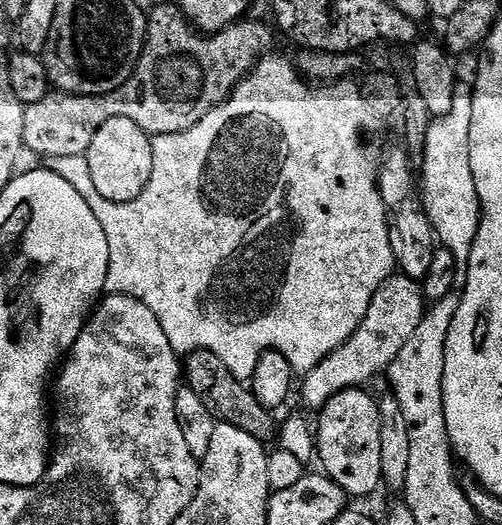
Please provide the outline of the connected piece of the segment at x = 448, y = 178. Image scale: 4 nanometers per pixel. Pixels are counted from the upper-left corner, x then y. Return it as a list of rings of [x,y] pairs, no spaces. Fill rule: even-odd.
[[[458,90],[449,115],[434,118],[427,132],[424,149],[423,177],[421,173],[421,195],[425,215],[435,229],[438,242],[456,256],[456,284],[466,284],[472,245],[480,229],[482,205],[477,195],[471,163],[470,135],[472,131],[472,99],[470,90]]]

